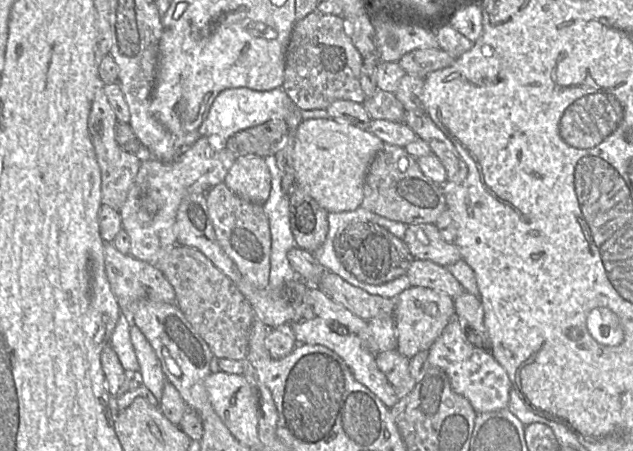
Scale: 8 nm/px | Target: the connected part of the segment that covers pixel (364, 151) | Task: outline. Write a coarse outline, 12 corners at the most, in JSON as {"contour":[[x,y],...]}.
{"contour":[[305,119],[296,182],[328,213],[358,209],[384,142]]}

